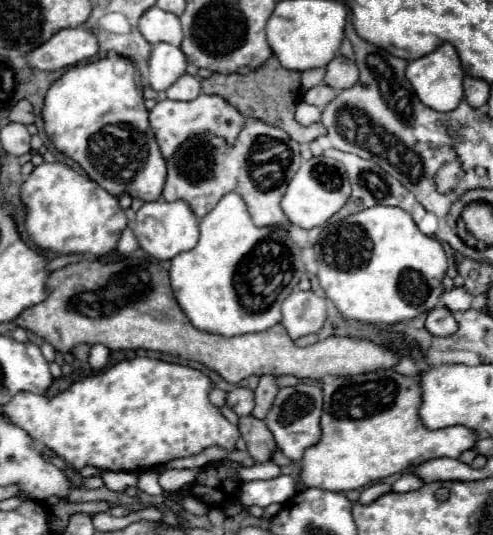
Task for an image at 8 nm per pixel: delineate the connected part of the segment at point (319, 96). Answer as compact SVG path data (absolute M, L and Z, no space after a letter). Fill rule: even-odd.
M323 84L323 86L315 86L315 88L307 90L305 96L303 96L303 100L305 100L307 104L317 106L317 108L325 108L331 100L335 100L335 96L337 96L337 90L335 90L335 88L327 88L327 86Z

